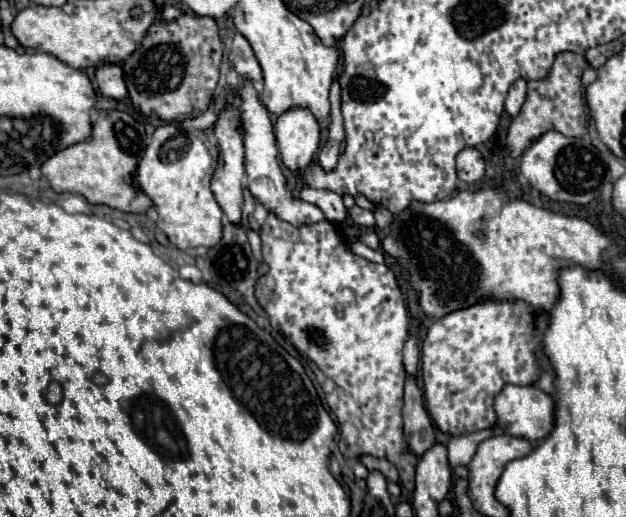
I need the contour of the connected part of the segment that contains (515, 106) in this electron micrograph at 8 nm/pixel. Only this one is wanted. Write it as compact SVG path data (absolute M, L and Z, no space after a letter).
M518 78L518 80L512 84L510 92L508 92L508 98L506 98L506 112L508 112L510 116L516 116L516 114L520 112L522 104L524 104L524 100L526 100L526 80Z

